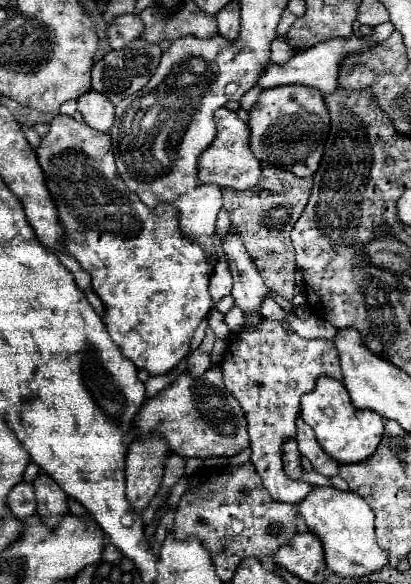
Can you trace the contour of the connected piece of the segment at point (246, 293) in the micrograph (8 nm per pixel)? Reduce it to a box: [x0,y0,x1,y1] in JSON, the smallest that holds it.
[220,227,268,327]

